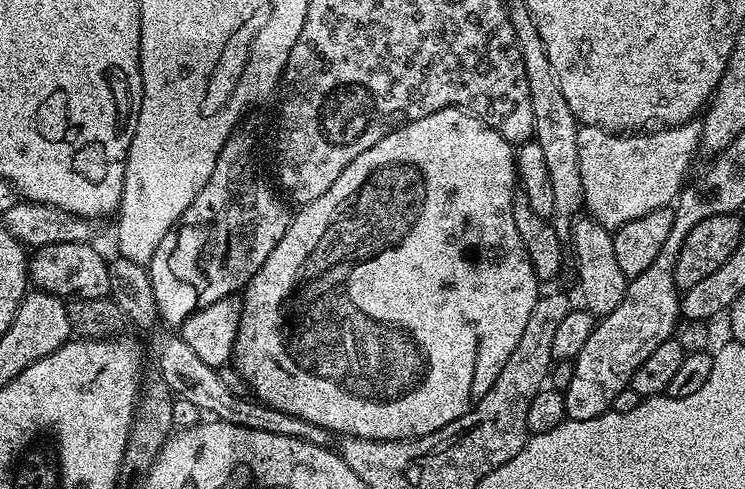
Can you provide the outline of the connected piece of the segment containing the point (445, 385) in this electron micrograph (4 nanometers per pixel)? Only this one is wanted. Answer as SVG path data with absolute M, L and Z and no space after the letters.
M447 108L438 110L434 114L426 114L426 118L418 118L409 124L403 124L401 128L395 128L393 132L386 134L386 138L382 138L382 142L374 142L374 146L370 146L370 150L362 150L362 154L358 154L358 158L354 158L354 162L350 162L350 166L346 166L346 170L342 170L340 177L332 183L330 190L326 190L326 194L322 194L322 198L314 198L314 202L303 205L299 209L300 213L297 211L293 215L286 234L282 234L282 242L278 242L278 246L274 246L274 250L270 250L270 258L266 258L266 262L262 262L258 274L254 274L254 278L250 278L250 282L242 290L244 305L242 306L242 318L238 322L238 334L232 355L234 365L236 364L237 370L240 371L241 378L252 387L251 395L263 404L285 411L286 414L297 416L298 419L304 419L315 426L326 427L335 434L361 436L371 440L414 440L416 437L425 436L434 430L442 430L442 426L462 418L462 414L471 410L474 401L480 400L488 393L488 389L496 381L498 374L502 374L502 366L506 366L510 354L514 354L514 346L518 346L518 342L522 342L522 330L526 330L526 322L529 321L534 312L534 306L542 295L541 281L536 279L534 266L530 264L530 258L526 254L522 238L518 238L518 226L514 226L512 198L517 191L518 181L513 145L509 144L508 139L502 133L494 131L490 125L485 124L480 117L473 116L472 113L466 112L462 108Z

